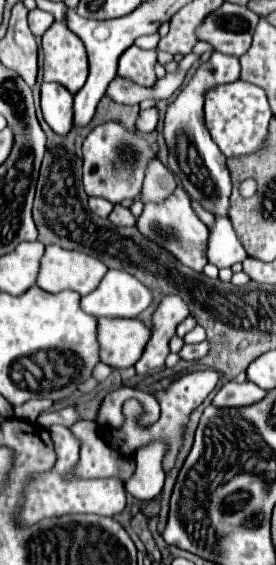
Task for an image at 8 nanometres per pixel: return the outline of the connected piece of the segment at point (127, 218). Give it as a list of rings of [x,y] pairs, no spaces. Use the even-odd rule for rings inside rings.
[[[115,204],[115,208],[113,208],[113,212],[111,212],[109,218],[117,226],[135,226],[135,222],[137,222],[137,218],[131,214],[131,210],[125,208],[125,206],[121,206],[121,204]]]

